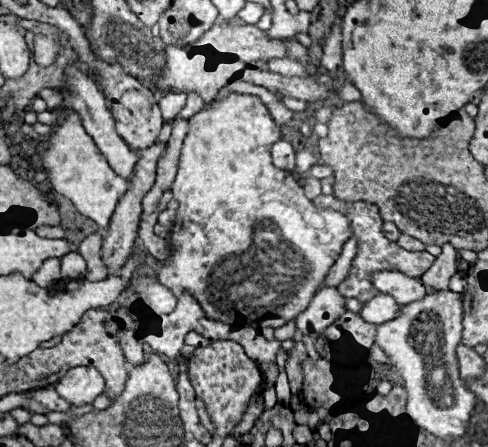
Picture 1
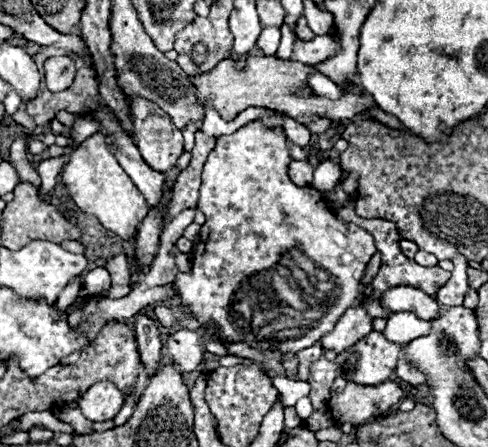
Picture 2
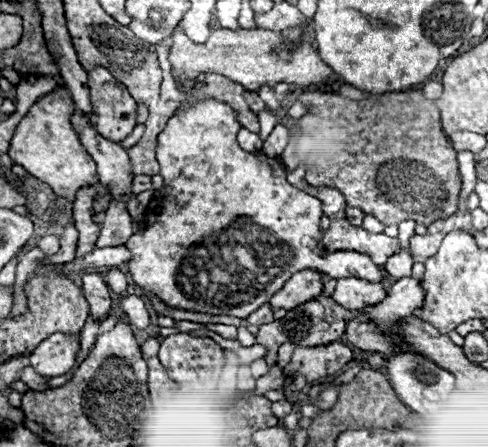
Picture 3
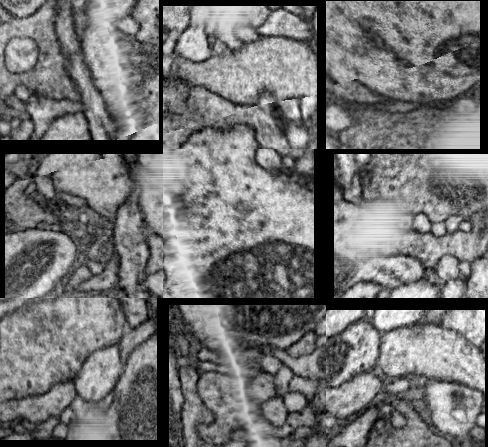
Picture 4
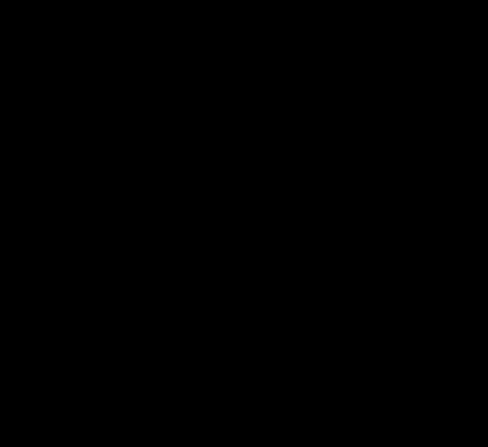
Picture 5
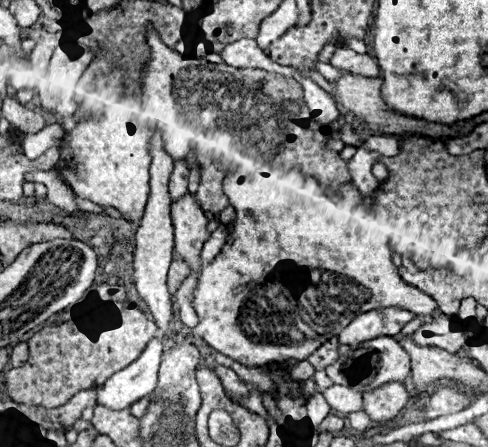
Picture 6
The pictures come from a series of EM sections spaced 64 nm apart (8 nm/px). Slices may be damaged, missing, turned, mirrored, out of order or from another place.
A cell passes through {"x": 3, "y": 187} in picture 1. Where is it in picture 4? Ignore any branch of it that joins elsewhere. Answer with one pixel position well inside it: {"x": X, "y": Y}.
{"x": 23, "y": 211}

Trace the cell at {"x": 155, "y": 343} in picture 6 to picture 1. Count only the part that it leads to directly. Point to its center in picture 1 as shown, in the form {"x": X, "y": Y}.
{"x": 81, "y": 386}

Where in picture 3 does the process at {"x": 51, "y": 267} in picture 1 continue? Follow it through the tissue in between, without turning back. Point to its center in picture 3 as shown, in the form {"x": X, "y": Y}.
{"x": 7, "y": 276}

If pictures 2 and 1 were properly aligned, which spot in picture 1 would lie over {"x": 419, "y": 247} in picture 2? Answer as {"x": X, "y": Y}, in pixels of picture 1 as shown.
{"x": 400, "y": 232}

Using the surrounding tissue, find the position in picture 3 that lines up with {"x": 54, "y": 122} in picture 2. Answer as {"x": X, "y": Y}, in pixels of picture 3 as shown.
{"x": 3, "y": 82}

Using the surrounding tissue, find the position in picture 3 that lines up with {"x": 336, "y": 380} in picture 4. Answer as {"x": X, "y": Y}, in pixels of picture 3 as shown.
{"x": 305, "y": 344}

